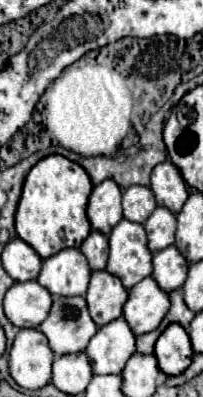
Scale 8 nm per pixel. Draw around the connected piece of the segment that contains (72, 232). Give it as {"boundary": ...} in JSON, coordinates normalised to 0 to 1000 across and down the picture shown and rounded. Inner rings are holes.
{"boundary":[[[256,388],[207,398],[128,443],[108,499],[79,534],[79,584],[138,610],[207,650],[246,650],[315,625],[394,625],[394,615],[443,589],[453,569],[424,544],[433,494],[453,484],[453,458],[424,428],[296,393]]]}

